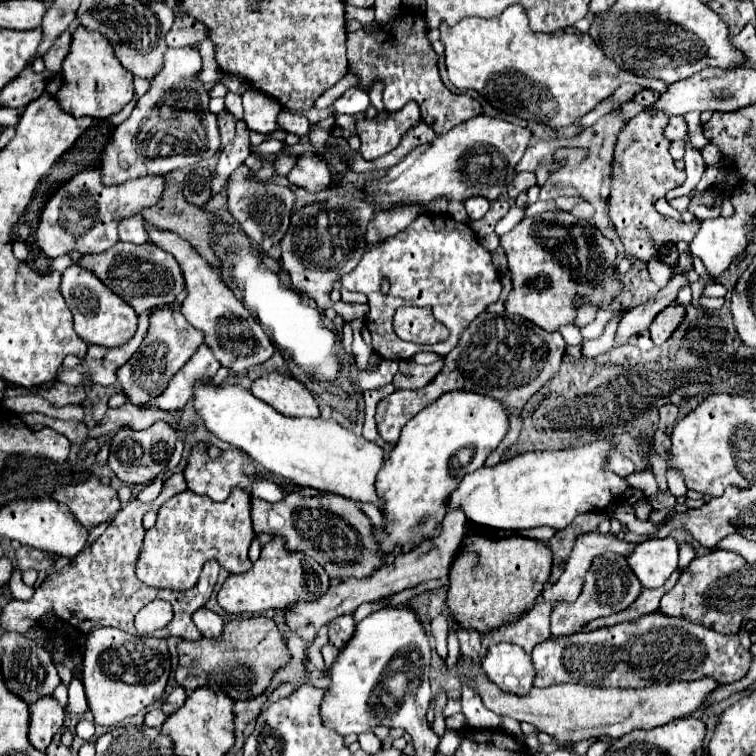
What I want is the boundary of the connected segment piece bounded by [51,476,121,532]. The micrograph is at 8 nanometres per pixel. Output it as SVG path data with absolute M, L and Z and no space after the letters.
M91 476L85 482L69 484L61 490L55 490L51 498L61 504L69 504L77 521L85 528L89 528L89 532L99 524L107 522L121 508L117 490L103 484L101 478L97 476Z

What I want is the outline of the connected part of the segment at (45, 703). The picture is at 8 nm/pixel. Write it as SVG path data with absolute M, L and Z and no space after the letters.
M43 696L31 706L31 724L29 740L31 744L45 752L53 736L59 732L65 720L65 706L61 706L53 696Z

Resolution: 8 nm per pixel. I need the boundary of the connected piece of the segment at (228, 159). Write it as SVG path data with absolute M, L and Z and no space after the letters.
M238 120L235 140L229 146L225 146L225 150L221 152L219 166L213 174L213 194L217 194L221 190L221 186L226 185L231 172L237 170L249 154L251 154L251 146L249 146L249 138L247 138L247 126L244 121Z

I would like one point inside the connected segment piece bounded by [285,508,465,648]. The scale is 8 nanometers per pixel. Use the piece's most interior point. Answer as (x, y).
(431, 560)

